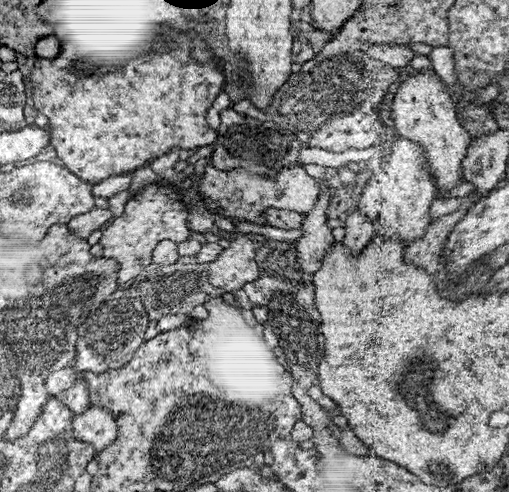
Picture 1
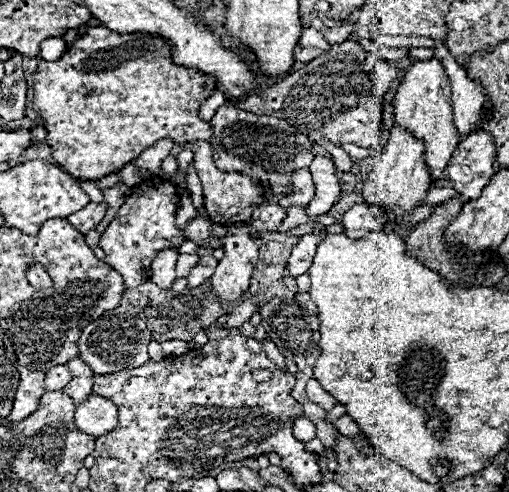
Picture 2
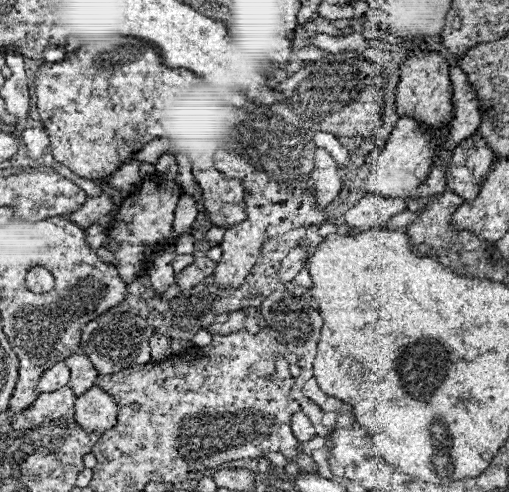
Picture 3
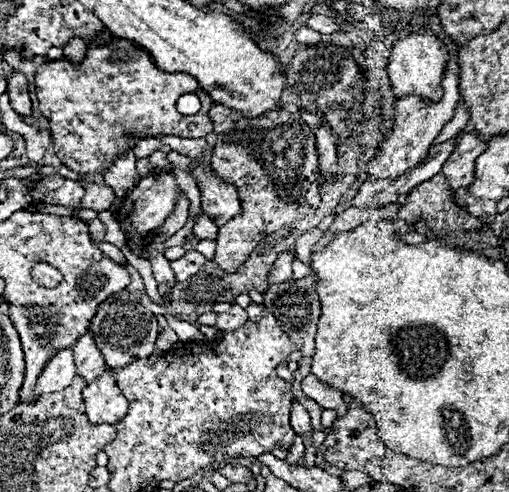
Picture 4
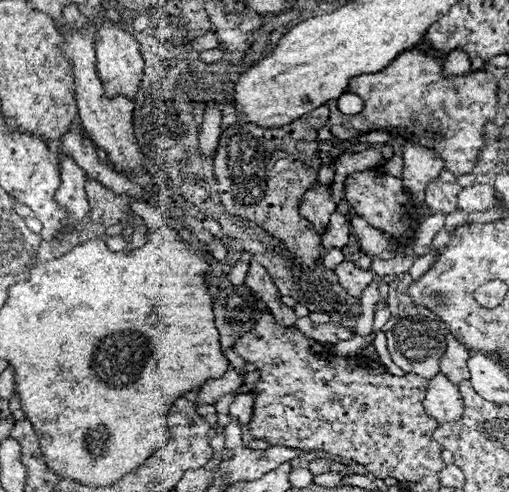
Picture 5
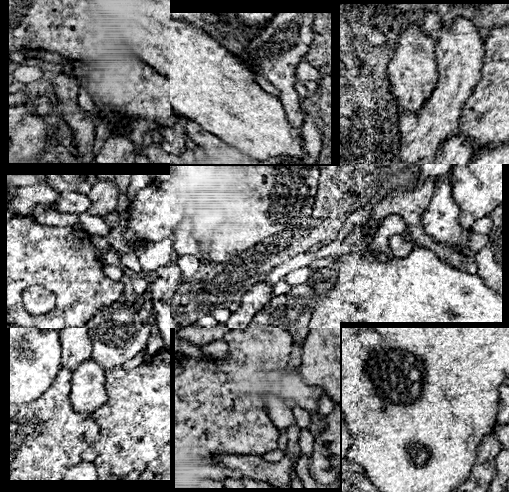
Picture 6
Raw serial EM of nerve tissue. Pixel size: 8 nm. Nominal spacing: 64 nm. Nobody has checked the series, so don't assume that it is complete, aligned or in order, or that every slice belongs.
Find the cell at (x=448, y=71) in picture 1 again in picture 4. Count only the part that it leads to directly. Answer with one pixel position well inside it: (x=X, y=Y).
(x=460, y=119)

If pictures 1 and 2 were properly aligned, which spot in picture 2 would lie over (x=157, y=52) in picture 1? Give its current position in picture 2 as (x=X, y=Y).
(x=149, y=53)

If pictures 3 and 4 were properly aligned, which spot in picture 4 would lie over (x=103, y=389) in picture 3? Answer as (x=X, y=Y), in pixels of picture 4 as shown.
(x=111, y=384)

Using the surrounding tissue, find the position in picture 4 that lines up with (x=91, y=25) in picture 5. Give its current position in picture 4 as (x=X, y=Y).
(x=450, y=25)

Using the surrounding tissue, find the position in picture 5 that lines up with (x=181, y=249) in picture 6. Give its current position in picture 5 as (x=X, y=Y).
(x=343, y=245)

